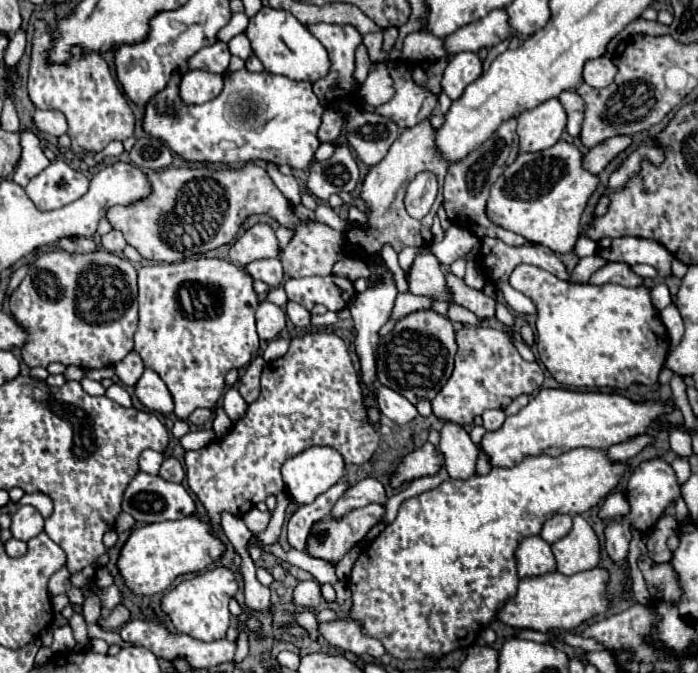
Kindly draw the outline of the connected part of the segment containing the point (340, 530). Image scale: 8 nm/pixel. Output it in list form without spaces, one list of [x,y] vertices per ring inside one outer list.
[[[367,505],[345,513],[341,519],[325,517],[317,521],[311,527],[305,553],[337,565],[337,561],[381,521],[383,513],[385,509],[381,505]]]

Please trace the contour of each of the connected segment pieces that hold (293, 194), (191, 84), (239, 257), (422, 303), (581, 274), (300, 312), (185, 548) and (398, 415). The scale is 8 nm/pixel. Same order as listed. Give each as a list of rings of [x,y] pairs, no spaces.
[[[267,163],[265,171],[269,173],[269,177],[271,177],[273,183],[277,185],[277,189],[279,189],[293,205],[299,205],[299,183],[297,183],[297,179],[295,179],[293,175],[283,175],[275,163]]]
[[[189,69],[181,81],[181,99],[187,105],[207,103],[209,99],[215,99],[221,93],[221,87],[223,87],[221,75]]]
[[[255,225],[251,229],[247,229],[231,247],[229,251],[231,261],[239,263],[239,265],[247,265],[251,261],[257,259],[265,259],[265,257],[279,257],[279,247],[277,247],[277,239],[275,233],[269,225]]]
[[[399,293],[395,307],[393,307],[393,317],[401,319],[409,313],[429,309],[431,303],[433,303],[433,299],[429,299],[429,297],[421,297],[421,295],[413,295],[413,293]]]
[[[593,255],[593,257],[583,257],[583,259],[577,261],[575,269],[571,271],[569,281],[571,281],[571,283],[587,283],[589,277],[591,277],[599,267],[603,267],[605,263],[607,263],[607,261],[601,259],[601,257],[597,257],[597,255]]]
[[[287,301],[285,305],[285,313],[287,317],[297,325],[297,327],[307,327],[311,323],[311,315],[305,307],[301,307],[299,303],[293,303],[293,301]]]
[[[185,517],[177,521],[149,523],[131,529],[129,539],[121,547],[117,569],[123,585],[135,595],[155,595],[165,591],[177,575],[203,571],[211,561],[219,559],[223,551],[225,545],[211,533],[211,525],[207,521]]]
[[[377,385],[377,405],[379,411],[395,423],[409,423],[419,415],[415,405],[411,405],[401,393],[383,385]]]

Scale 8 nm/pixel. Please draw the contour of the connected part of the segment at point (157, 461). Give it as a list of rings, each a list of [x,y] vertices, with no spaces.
[[[145,449],[139,457],[139,469],[149,475],[157,475],[161,463],[163,463],[163,453],[153,451],[153,449]]]

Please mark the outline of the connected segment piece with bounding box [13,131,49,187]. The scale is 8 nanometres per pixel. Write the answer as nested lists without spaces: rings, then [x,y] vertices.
[[[31,131],[21,133],[21,147],[23,147],[23,153],[21,153],[21,161],[13,173],[13,181],[17,185],[25,187],[31,177],[39,175],[49,165],[49,159],[43,155],[37,135],[33,135]]]

